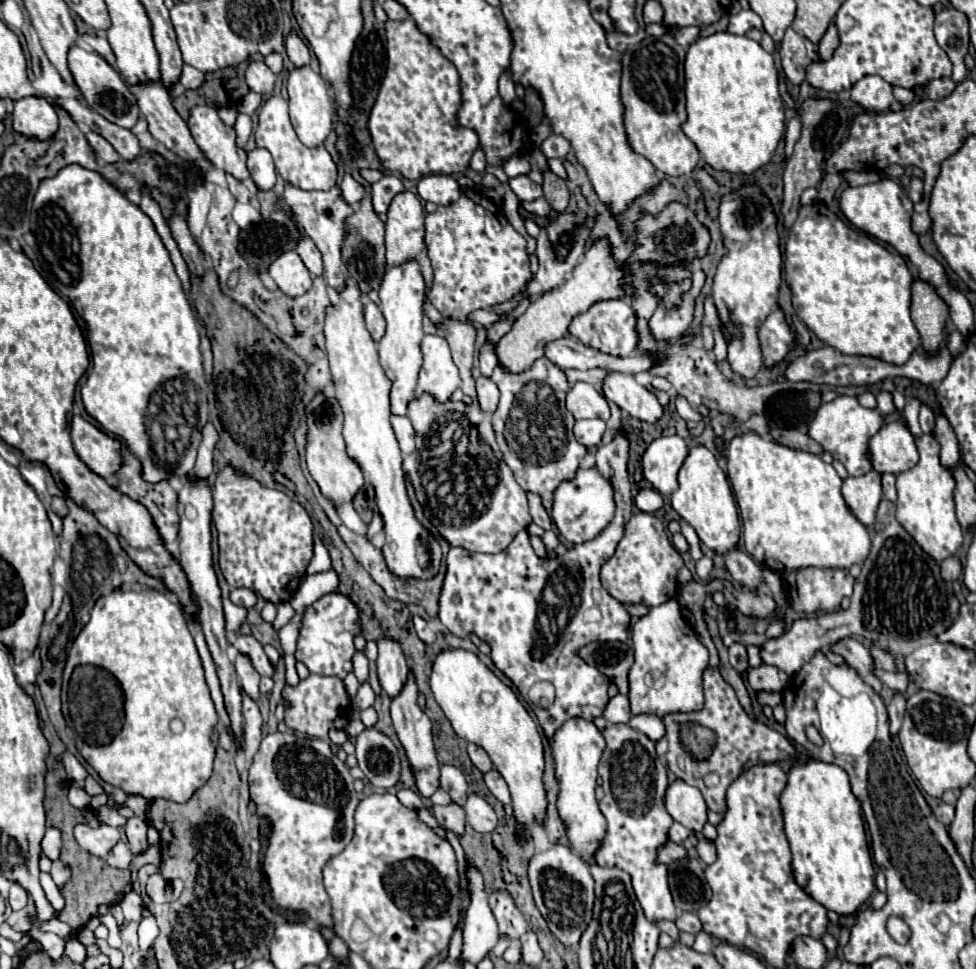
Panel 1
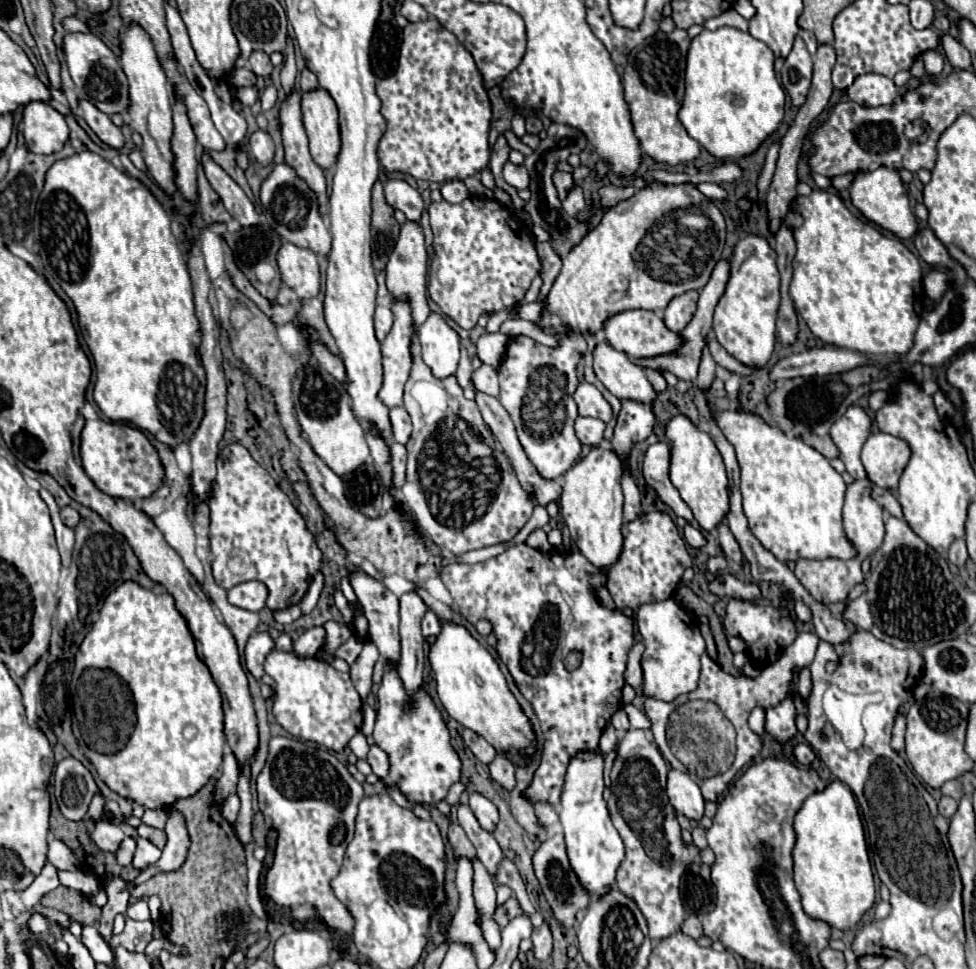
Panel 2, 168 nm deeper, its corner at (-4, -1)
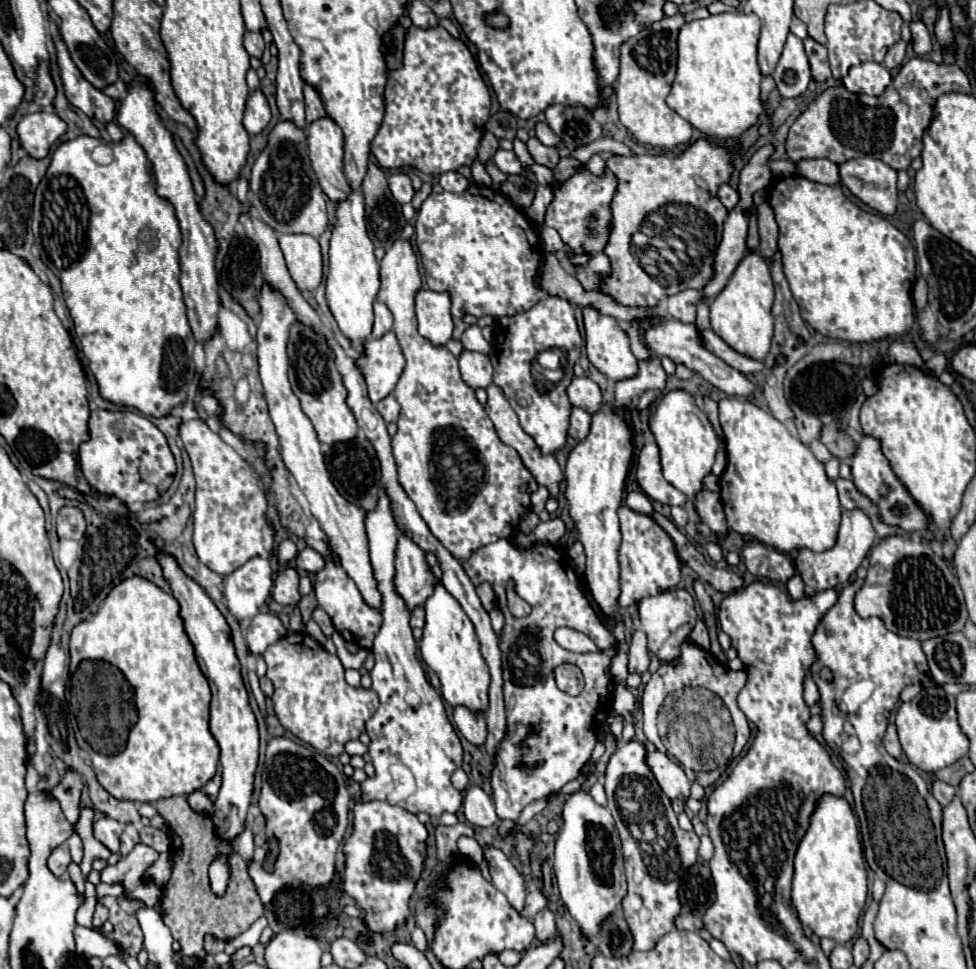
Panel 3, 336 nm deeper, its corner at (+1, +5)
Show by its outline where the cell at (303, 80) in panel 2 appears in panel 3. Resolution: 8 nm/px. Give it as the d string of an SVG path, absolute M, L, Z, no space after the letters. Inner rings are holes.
M304 86L304 100L306 100L306 124L312 124L326 116L326 110L322 106L322 100L318 92L312 86Z

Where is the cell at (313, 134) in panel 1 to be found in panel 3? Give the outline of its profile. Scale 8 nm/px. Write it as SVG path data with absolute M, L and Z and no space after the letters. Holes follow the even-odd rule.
M320 118L318 122L312 122L306 128L306 132L308 132L310 162L324 194L332 202L344 202L350 196L352 188L348 178L344 176L342 130L332 118Z

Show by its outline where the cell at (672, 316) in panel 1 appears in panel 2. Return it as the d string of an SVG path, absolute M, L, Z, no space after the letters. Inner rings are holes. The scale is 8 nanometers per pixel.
M689 290L677 298L673 298L667 308L665 308L665 316L663 322L671 332L681 332L693 318L695 310L697 310L697 298L699 292L697 290Z

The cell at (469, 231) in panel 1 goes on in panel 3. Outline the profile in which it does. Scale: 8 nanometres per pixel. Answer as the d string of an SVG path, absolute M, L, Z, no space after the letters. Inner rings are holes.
M472 184L462 194L454 192L430 194L418 210L414 230L416 230L416 248L426 274L426 284L432 290L450 292L454 318L462 318L466 314L472 314L476 318L510 316L522 310L530 310L534 302L548 296L538 284L538 268L542 262L540 238L532 230L530 220L524 216L524 212L512 206L500 190Z

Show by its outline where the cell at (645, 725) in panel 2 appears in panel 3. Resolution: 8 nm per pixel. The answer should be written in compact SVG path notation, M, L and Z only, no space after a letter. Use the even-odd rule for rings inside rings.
M614 684L614 690L612 690L612 706L614 710L618 710L620 714L630 714L634 710L634 704L636 704L636 698L634 694L628 690L626 684Z

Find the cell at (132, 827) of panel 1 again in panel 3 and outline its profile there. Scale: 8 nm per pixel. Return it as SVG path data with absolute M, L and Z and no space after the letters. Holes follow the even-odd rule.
M146 844L134 846L128 856L120 856L116 864L104 868L102 882L104 884L120 884L124 888L124 896L134 902L142 902L144 906L154 906L162 896L160 888L154 880L146 880L146 870L156 862L158 852Z

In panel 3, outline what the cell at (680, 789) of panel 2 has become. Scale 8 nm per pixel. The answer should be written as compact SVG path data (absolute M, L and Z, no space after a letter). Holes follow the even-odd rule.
M648 752L646 754L646 764L648 768L652 770L652 774L656 776L662 792L668 796L668 798L680 798L680 800L686 800L688 794L690 794L690 780L686 778L684 770L672 762L664 752Z

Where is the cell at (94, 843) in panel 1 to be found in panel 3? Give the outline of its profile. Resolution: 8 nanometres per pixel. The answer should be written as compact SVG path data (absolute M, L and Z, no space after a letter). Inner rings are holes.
M100 818L94 822L94 836L112 852L116 854L120 850L120 834L124 830L124 824L112 818Z

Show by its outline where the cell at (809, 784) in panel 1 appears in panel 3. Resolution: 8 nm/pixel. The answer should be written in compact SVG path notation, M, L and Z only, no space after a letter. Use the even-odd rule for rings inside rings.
M824 794L794 858L792 904L802 926L808 926L818 938L832 938L844 944L858 930L858 916L864 908L866 894L868 876L856 818L844 798Z

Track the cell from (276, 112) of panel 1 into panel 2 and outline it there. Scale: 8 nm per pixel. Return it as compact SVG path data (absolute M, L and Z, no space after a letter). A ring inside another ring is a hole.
M289 40L289 48L285 54L285 64L281 70L281 86L285 90L285 96L289 96L293 92L295 86L295 78L297 78L297 68L295 68L295 54L293 54L293 44Z

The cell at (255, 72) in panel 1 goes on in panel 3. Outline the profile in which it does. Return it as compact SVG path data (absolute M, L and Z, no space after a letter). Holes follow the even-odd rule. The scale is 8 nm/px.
M246 32L244 34L244 48L250 56L260 58L264 52L264 38L260 32Z

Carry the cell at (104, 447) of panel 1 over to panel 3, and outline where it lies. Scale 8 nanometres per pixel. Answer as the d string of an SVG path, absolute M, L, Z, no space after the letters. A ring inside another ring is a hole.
M98 410L90 414L90 440L80 444L80 468L92 488L118 498L122 504L158 500L176 474L166 436L144 414L130 410Z

